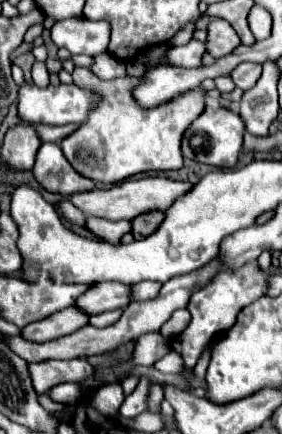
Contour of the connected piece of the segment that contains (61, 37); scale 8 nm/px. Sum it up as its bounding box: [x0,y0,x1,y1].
[52,18,110,56]

